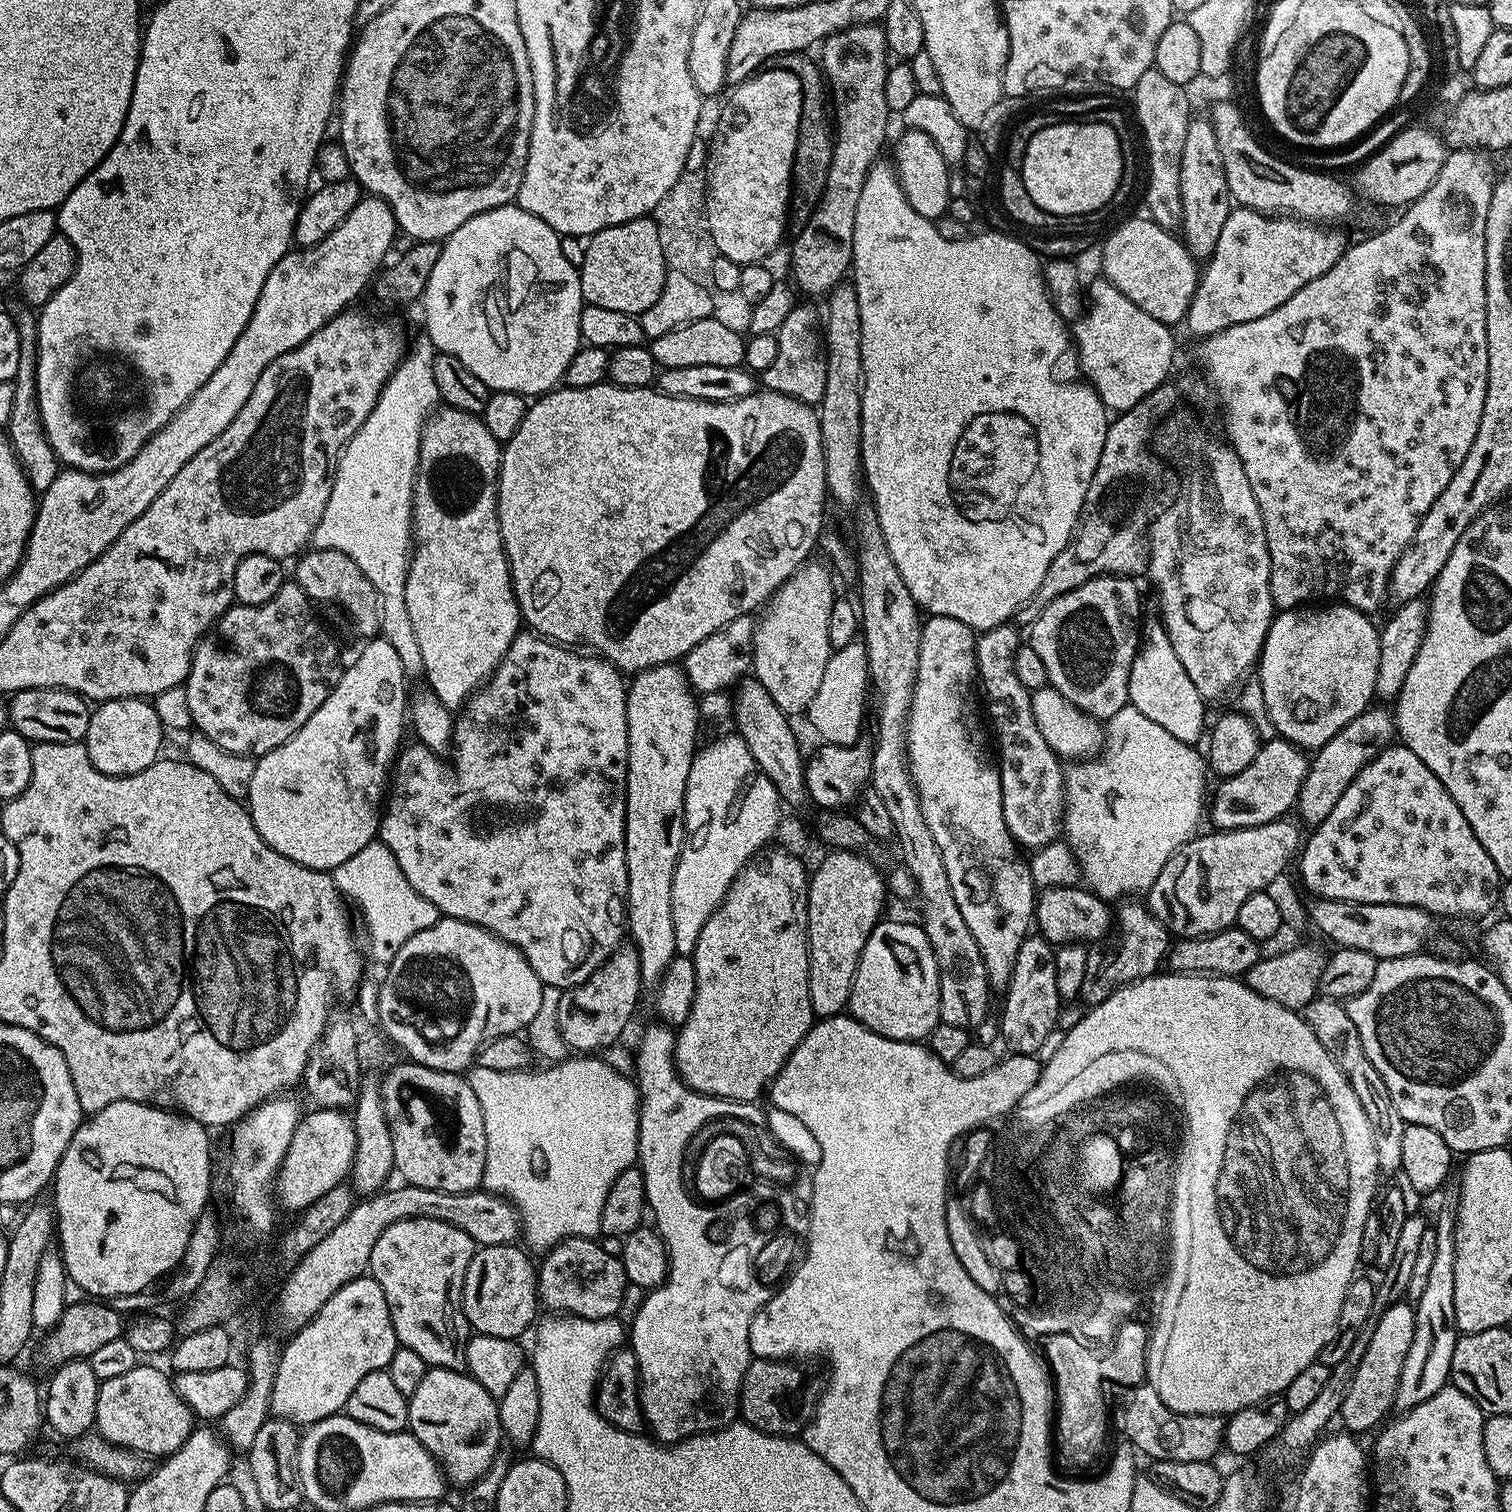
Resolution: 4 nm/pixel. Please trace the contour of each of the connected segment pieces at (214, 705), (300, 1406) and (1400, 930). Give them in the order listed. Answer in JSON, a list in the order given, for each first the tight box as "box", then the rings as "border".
[{"box":[182,582,342,758],"border":[[[285,582],[278,590],[278,594],[270,598],[270,602],[262,602],[258,606],[233,603],[232,607],[223,612],[207,635],[196,645],[196,650],[192,653],[192,665],[188,671],[188,678],[182,688],[182,693],[184,692],[185,698],[188,699],[188,712],[196,723],[195,731],[202,733],[210,742],[216,743],[218,747],[229,751],[230,754],[259,758],[265,756],[270,750],[282,746],[282,742],[286,742],[295,732],[302,730],[302,726],[306,726],[306,718],[310,718],[310,714],[314,714],[314,710],[318,710],[318,706],[322,706],[326,698],[330,698],[334,686],[338,686],[342,671],[336,640],[324,629],[323,622],[316,617],[316,612],[312,608],[315,608],[314,601],[302,590],[302,586],[298,586],[295,582]]]},{"box":[270,1274,398,1426],"border":[[[370,1274],[360,1276],[354,1282],[346,1282],[346,1286],[342,1286],[342,1290],[338,1290],[338,1294],[334,1294],[330,1302],[326,1302],[310,1322],[306,1322],[306,1326],[291,1333],[289,1340],[292,1341],[288,1345],[285,1343],[280,1353],[270,1406],[273,1417],[286,1419],[297,1426],[307,1426],[343,1413],[358,1382],[371,1372],[385,1371],[398,1346],[394,1326],[390,1322],[390,1310],[386,1306],[386,1294],[382,1294],[382,1286],[378,1286]]]},{"box":[1307,898,1432,960],"border":[[[1314,898],[1307,905],[1307,917],[1319,932],[1337,947],[1366,950],[1378,960],[1406,957],[1425,951],[1424,943],[1432,936],[1432,913],[1410,906],[1390,903],[1348,903],[1345,900]]]}]

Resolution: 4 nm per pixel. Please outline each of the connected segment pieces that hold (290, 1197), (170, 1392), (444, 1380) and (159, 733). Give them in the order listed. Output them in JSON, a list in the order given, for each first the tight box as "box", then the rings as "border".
[{"box":[275,1107,356,1214],"border":[[[317,1107],[316,1112],[305,1111],[294,1130],[290,1150],[276,1176],[275,1199],[281,1209],[289,1208],[300,1214],[321,1198],[322,1194],[349,1179],[356,1153],[356,1128],[351,1115],[338,1108]]]},{"box":[94,1362,193,1458],"border":[[[140,1362],[127,1374],[100,1381],[94,1428],[119,1448],[129,1448],[145,1458],[167,1458],[184,1445],[193,1427],[192,1411],[178,1398],[173,1377],[152,1364]]]},{"box":[408,1367,502,1486],"border":[[[429,1367],[426,1378],[418,1390],[414,1390],[408,1401],[408,1423],[413,1436],[430,1450],[430,1454],[436,1463],[442,1466],[442,1471],[449,1481],[452,1480],[461,1486],[469,1486],[486,1474],[487,1468],[496,1453],[502,1448],[502,1433],[500,1431],[500,1405],[497,1397],[491,1396],[467,1371],[455,1372],[449,1368]]]},{"box":[82,696,164,776],"border":[[[127,696],[121,700],[105,700],[92,708],[90,726],[82,741],[90,762],[107,776],[129,776],[146,770],[155,760],[161,759],[160,747],[164,744],[164,724],[156,713],[155,703],[139,696]]]}]

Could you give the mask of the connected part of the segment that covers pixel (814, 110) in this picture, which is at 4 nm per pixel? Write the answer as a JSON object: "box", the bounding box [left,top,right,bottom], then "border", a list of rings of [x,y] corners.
{"box":[774,51,835,206],"border":[[[790,51],[774,58],[777,67],[796,73],[799,86],[802,87],[802,113],[798,124],[798,144],[795,147],[792,179],[797,199],[800,198],[808,203],[808,206],[815,205],[824,192],[835,144],[832,120],[828,109],[827,83],[819,63],[810,57],[808,52]]]}

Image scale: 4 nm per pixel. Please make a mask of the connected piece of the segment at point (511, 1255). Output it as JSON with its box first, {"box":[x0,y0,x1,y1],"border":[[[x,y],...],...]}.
{"box":[464,1243,538,1340],"border":[[[515,1243],[477,1247],[466,1270],[464,1317],[481,1336],[515,1340],[523,1337],[523,1332],[528,1327],[531,1329],[537,1319],[538,1272],[534,1264],[528,1261],[529,1253],[523,1247],[516,1247]]]}

